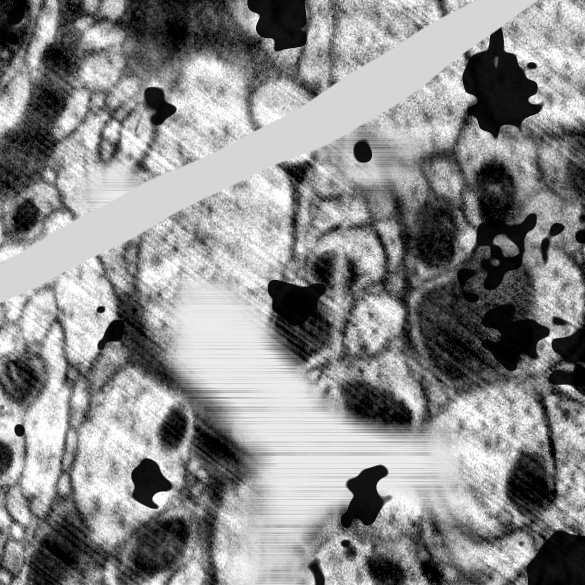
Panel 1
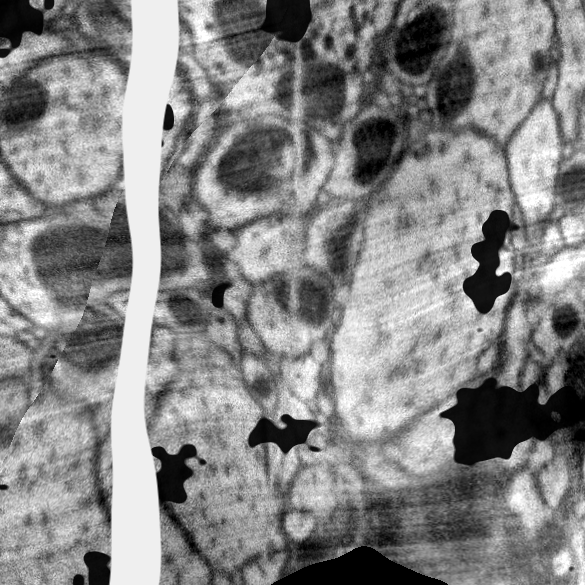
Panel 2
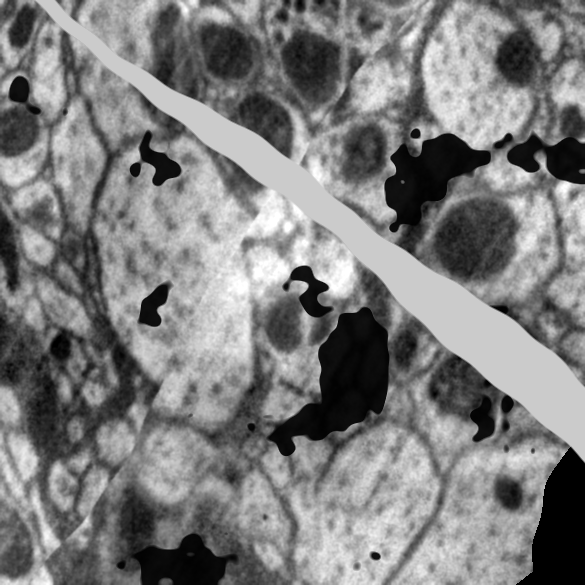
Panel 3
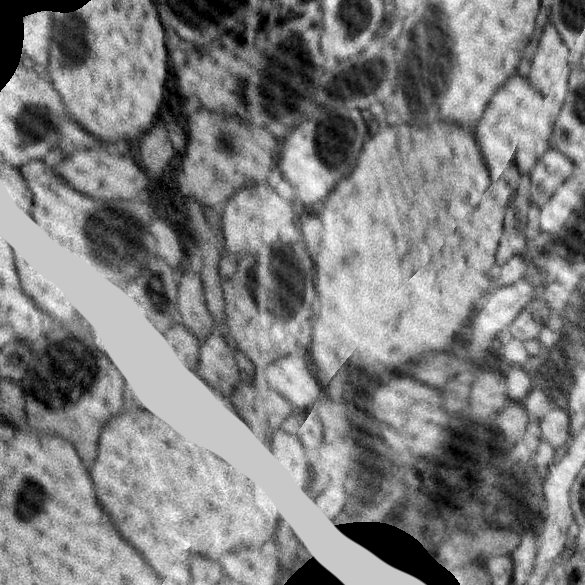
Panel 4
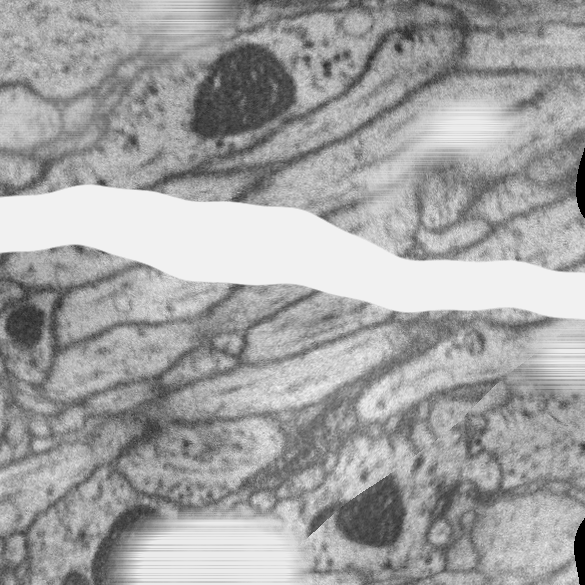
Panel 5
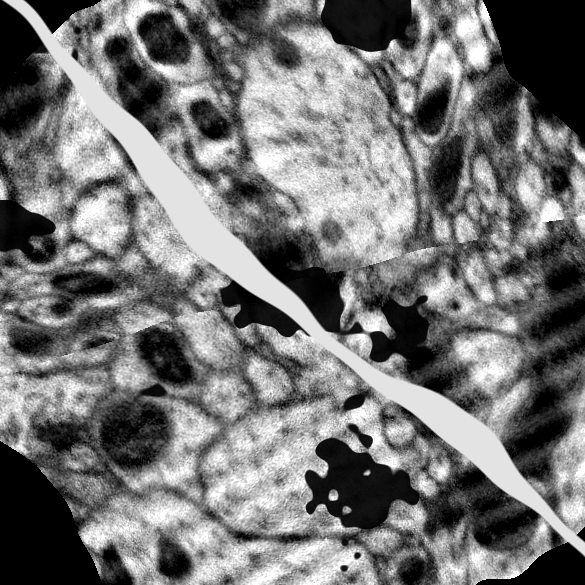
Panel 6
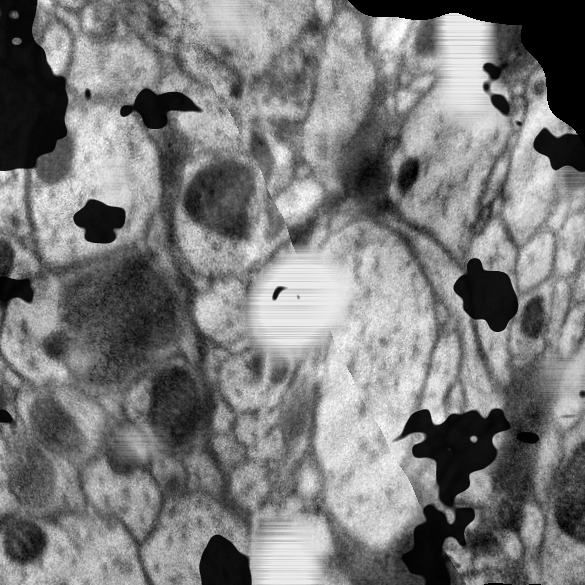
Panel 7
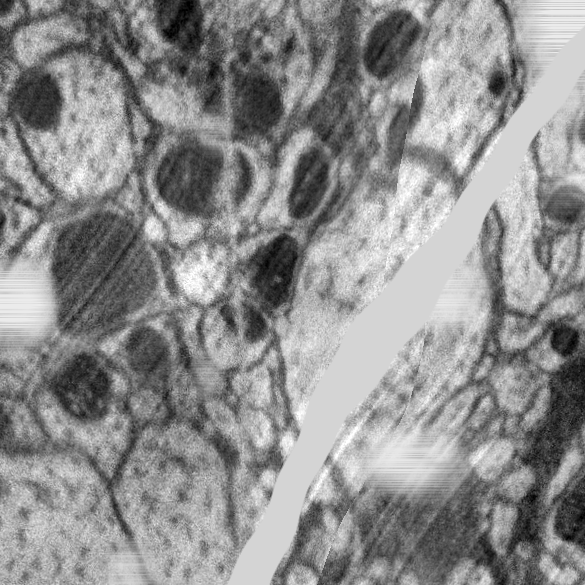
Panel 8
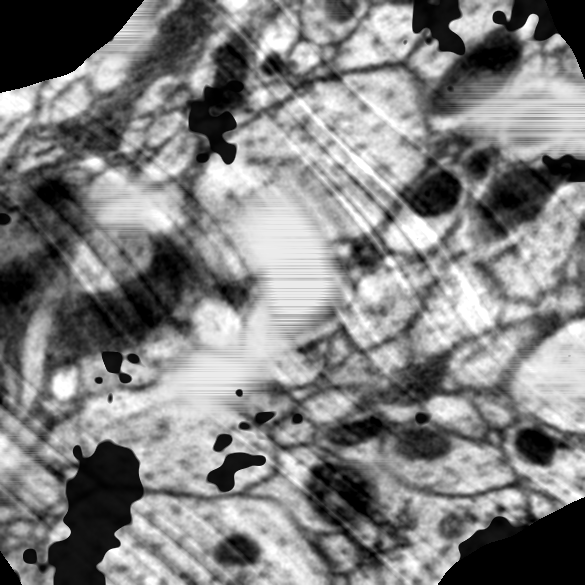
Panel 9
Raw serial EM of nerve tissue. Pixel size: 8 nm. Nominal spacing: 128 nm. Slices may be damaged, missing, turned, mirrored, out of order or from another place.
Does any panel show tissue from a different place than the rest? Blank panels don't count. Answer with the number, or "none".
5

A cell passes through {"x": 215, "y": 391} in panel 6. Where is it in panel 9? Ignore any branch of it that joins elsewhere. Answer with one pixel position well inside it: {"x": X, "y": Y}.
{"x": 294, "y": 430}

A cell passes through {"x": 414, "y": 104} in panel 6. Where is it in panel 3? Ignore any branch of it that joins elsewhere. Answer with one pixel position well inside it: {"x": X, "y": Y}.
{"x": 36, "y": 204}

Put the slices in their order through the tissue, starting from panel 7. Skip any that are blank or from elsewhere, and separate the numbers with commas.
7, 1, 8, 2, 3, 4, 9, 6

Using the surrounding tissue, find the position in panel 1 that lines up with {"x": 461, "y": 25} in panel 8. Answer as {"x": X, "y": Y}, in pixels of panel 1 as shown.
{"x": 120, "y": 542}

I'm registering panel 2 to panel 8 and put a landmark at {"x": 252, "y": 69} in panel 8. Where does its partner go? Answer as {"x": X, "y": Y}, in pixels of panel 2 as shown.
{"x": 318, "y": 68}

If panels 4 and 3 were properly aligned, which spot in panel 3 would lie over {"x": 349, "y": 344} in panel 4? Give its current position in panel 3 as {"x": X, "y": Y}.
{"x": 208, "y": 355}

